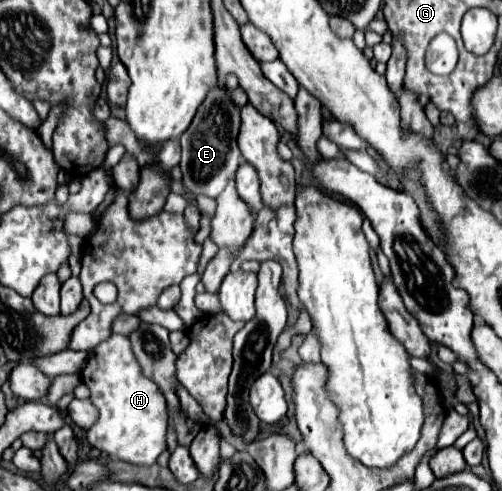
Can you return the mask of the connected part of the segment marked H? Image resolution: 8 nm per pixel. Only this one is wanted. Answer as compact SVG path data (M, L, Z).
M112 335L108 341L92 349L82 379L92 393L90 401L100 411L100 419L92 429L88 429L90 445L134 465L156 463L158 455L166 449L166 399L158 385L144 377L128 337Z

